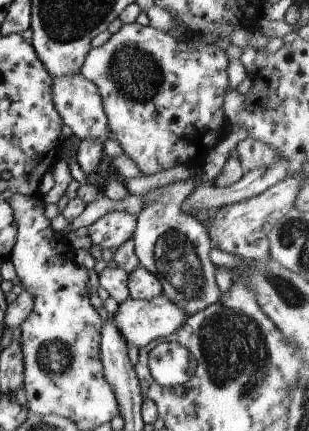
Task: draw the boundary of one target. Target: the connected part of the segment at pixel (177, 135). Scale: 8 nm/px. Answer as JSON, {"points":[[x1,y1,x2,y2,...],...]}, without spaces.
{"points":[[134,22,123,24,116,33,110,35,104,44,94,48,91,47,90,50,88,50,88,54,84,56,84,60,82,60,79,73,82,74,83,78,86,78,86,80,90,80,97,88,102,110,104,110,104,118,106,119,105,126,110,130,110,132,108,132,109,138,118,142,123,154,136,164,136,168,140,168,141,175,152,176,153,174,162,172,162,170,176,168,176,166,202,164,205,160,206,153,209,153,226,135,226,121,222,112,223,95,228,85,226,68,226,54,223,50,220,50,220,48,207,45,201,41,195,41,195,43,191,40,182,42,182,40,170,36,167,32,154,30,154,28,142,26]]}

